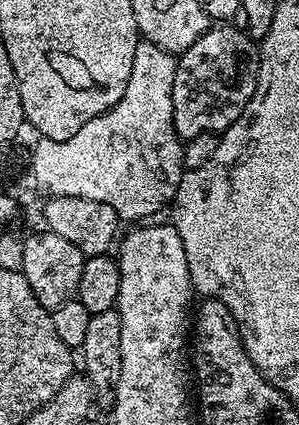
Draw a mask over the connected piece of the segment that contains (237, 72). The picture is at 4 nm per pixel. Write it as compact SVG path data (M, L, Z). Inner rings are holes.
M220 22L209 27L182 53L174 74L174 126L181 141L198 138L198 134L224 132L246 110L246 102L256 89L260 69L260 49L247 31Z

